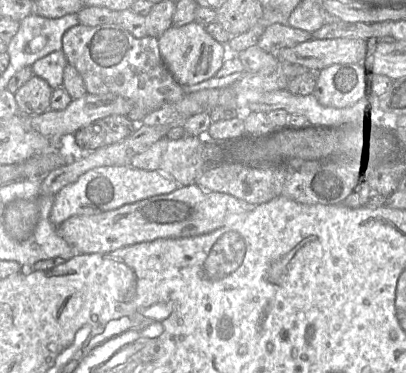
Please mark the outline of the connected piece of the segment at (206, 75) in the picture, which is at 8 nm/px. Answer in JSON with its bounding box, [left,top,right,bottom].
[157,21,228,86]

